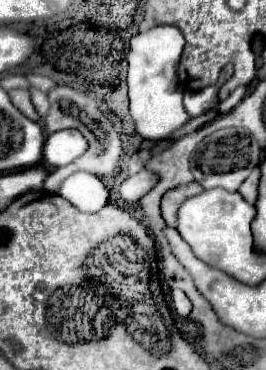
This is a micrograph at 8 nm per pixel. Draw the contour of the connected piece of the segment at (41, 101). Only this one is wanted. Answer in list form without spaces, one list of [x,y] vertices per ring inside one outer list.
[[[30,87],[30,97],[32,97],[32,105],[36,107],[38,115],[44,117],[46,111],[48,111],[48,97],[46,97],[46,93],[42,93],[42,91]]]

